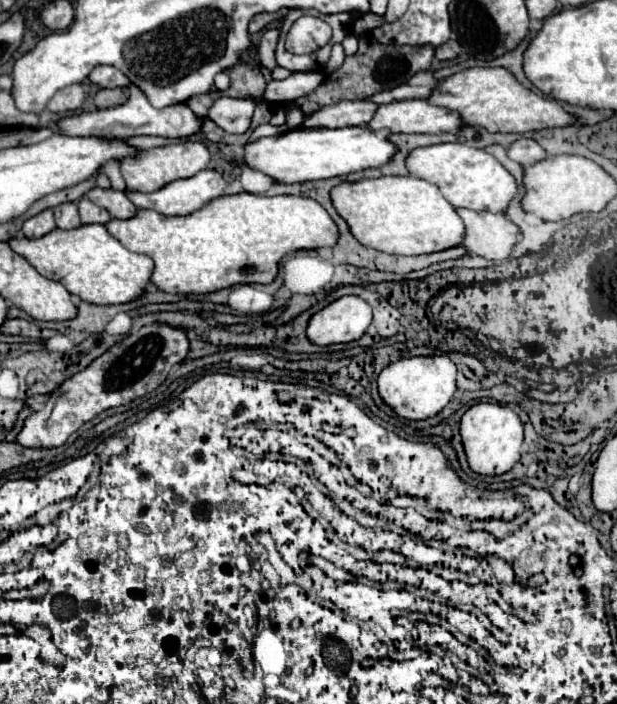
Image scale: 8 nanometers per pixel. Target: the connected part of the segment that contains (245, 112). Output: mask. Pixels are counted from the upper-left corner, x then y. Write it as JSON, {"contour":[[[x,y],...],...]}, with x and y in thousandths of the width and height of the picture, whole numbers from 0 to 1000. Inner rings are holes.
{"contour":[[[358,138],[339,155],[339,169],[345,169],[368,189],[397,189],[404,183],[413,152],[417,146],[410,146],[410,141]]]}

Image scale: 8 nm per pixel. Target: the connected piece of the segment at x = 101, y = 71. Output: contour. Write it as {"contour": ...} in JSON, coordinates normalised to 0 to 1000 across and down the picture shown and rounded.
{"contour":[[[160,92],[147,101],[144,112],[160,121],[160,124],[199,124],[199,121],[209,121],[209,112],[186,95],[177,95],[177,92]]]}

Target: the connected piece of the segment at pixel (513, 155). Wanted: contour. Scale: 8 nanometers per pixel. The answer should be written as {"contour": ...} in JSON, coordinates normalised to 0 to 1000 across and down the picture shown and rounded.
{"contour":[[[841,197],[841,200],[828,203],[822,209],[822,220],[825,220],[825,226],[844,232],[848,237],[864,234],[864,232],[870,232],[870,229],[887,223],[887,217],[864,197]]]}

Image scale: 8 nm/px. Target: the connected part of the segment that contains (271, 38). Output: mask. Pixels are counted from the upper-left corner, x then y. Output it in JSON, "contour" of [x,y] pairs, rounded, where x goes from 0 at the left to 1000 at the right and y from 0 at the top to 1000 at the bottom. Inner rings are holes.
{"contour":[[[436,41],[426,47],[423,53],[423,61],[417,67],[417,78],[420,78],[420,87],[423,92],[429,92],[436,101],[442,101],[449,95],[446,89],[446,64],[449,64],[449,53],[452,53],[452,44],[449,41]]]}

